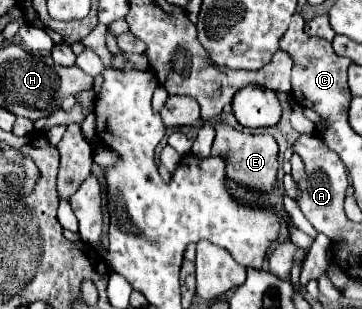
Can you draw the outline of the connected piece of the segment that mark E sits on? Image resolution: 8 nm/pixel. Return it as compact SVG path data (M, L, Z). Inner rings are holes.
M227 124L215 126L215 140L211 156L221 156L227 160L227 176L235 182L243 182L251 188L257 188L261 192L269 192L275 188L275 176L277 176L277 142L269 134L243 134L233 130Z

